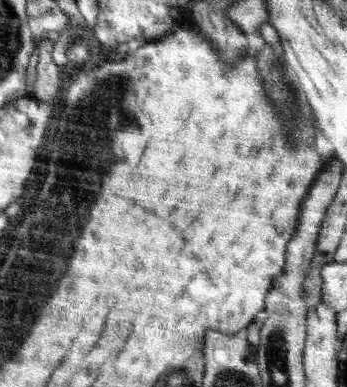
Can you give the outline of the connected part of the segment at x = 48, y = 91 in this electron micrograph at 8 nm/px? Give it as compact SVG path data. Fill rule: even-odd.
M45 37L38 44L39 59L37 62L35 73L35 82L30 95L39 101L53 101L56 93L59 91L59 69L58 65L53 61L51 53L54 51L55 44L53 41Z

